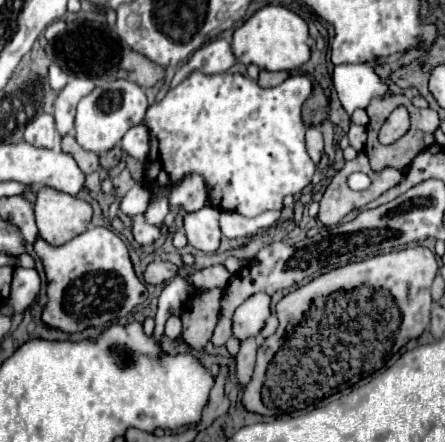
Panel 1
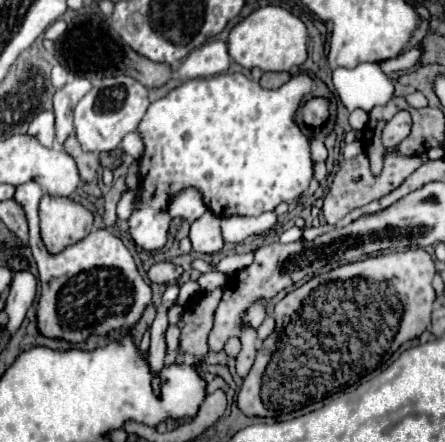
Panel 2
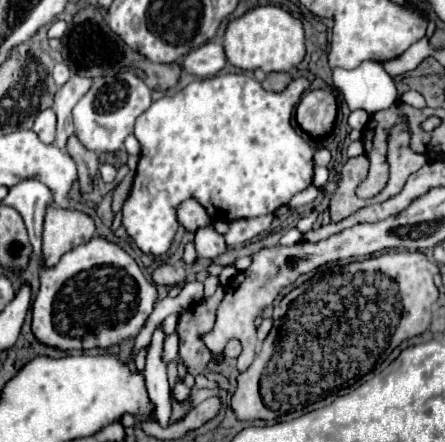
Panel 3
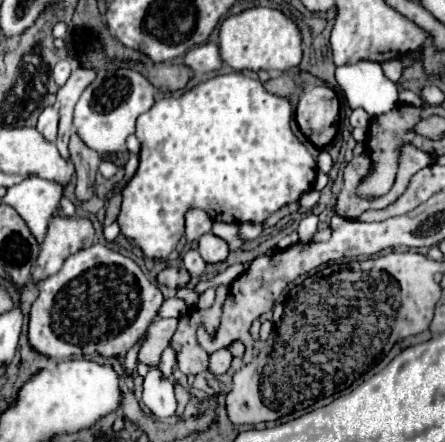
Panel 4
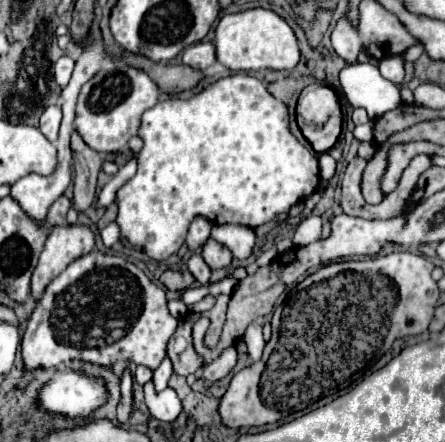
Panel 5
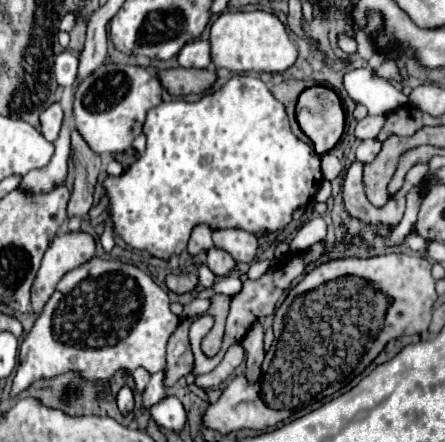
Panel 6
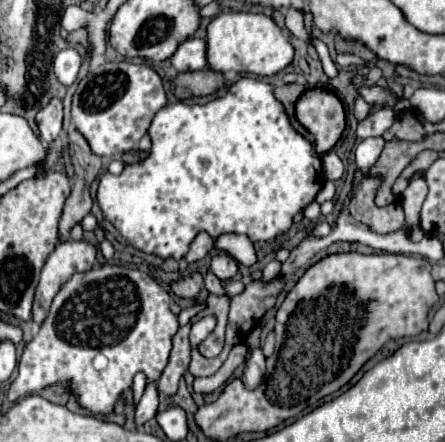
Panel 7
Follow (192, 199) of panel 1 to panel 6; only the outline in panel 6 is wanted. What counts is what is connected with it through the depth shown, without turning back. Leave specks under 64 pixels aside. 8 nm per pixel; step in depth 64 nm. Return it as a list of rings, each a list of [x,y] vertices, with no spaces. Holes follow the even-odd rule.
[[[196,224],[188,242],[188,254],[196,256],[198,252],[206,252],[208,248],[212,248],[212,230],[206,224]]]

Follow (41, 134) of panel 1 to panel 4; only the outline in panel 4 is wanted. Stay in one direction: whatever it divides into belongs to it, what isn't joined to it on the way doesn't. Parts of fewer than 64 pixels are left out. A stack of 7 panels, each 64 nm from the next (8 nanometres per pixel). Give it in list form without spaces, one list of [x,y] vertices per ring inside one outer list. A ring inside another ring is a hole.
[[[54,106],[42,110],[42,114],[40,114],[40,118],[38,118],[38,124],[36,124],[36,130],[44,136],[44,140],[48,140],[48,142],[54,142],[54,140],[56,140],[58,110],[56,110]]]

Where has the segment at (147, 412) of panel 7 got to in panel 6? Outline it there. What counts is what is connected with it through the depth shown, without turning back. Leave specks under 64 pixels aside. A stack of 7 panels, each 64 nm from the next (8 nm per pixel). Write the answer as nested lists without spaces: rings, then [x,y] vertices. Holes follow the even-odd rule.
[[[160,370],[156,374],[152,374],[146,390],[144,390],[144,406],[150,408],[152,404],[156,404],[156,400],[160,400],[164,396],[164,374],[166,370]]]

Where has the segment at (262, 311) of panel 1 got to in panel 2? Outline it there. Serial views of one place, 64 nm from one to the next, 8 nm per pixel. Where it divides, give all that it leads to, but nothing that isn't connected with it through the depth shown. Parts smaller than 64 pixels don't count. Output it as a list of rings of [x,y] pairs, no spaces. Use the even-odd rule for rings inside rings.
[[[260,298],[260,300],[252,302],[252,304],[244,310],[242,322],[244,322],[244,326],[248,326],[248,328],[258,328],[266,316],[268,316],[268,314],[266,314],[266,300]]]

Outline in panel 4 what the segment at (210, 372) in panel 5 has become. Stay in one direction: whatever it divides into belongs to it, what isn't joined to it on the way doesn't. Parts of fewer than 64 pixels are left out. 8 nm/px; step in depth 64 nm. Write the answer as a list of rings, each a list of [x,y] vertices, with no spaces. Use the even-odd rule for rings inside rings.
[[[226,348],[218,350],[210,356],[210,370],[214,374],[224,374],[230,368],[230,362],[232,362],[232,354]]]

